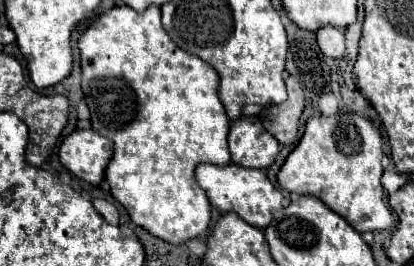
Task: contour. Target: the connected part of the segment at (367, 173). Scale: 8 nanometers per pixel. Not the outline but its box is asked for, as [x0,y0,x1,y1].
[278,112,394,232]

